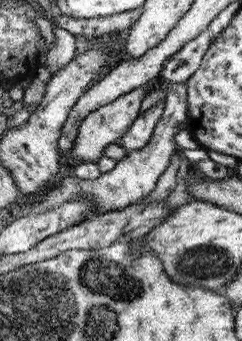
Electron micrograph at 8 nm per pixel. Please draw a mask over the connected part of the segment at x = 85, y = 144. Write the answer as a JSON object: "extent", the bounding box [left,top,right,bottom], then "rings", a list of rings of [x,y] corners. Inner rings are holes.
{"extent":[72,85,148,162],"rings":[[[146,85],[136,88],[132,92],[125,93],[124,96],[118,97],[117,100],[111,101],[109,104],[98,108],[96,112],[90,113],[81,123],[77,139],[73,144],[72,157],[83,162],[88,160],[91,162],[98,162],[103,156],[105,147],[110,144],[117,143],[119,139],[128,131],[132,122],[141,113],[141,103],[148,92]]]}

